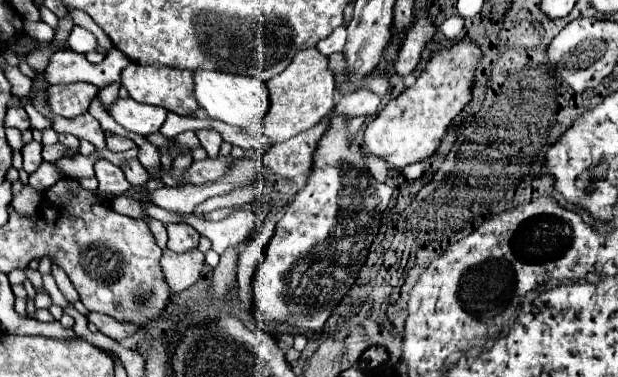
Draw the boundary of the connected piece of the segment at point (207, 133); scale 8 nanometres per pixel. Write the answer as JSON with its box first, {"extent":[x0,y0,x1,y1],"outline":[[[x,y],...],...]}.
{"extent":[195,128,223,158],"outline":[[[203,128],[203,130],[197,130],[195,134],[197,134],[201,146],[207,150],[207,154],[213,156],[213,158],[217,158],[217,154],[219,154],[219,146],[223,144],[221,134],[219,134],[217,130],[213,130],[213,128]]]}

